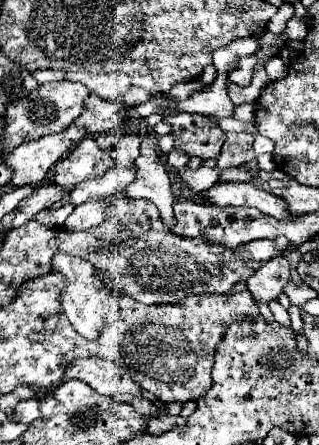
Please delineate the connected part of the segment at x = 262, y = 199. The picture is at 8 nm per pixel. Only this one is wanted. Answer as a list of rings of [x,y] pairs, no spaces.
[[[215,183],[211,189],[201,191],[199,195],[217,207],[257,207],[275,219],[295,219],[295,215],[289,215],[283,199],[277,199],[253,183]]]

